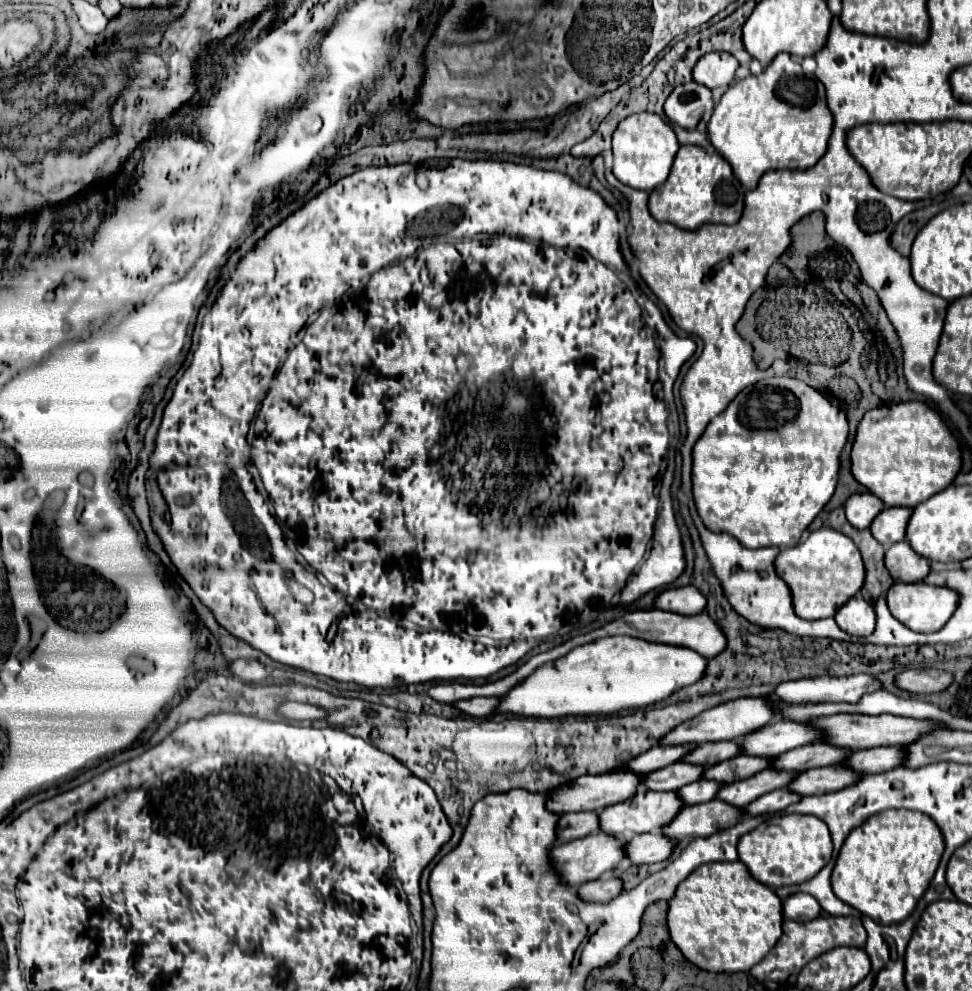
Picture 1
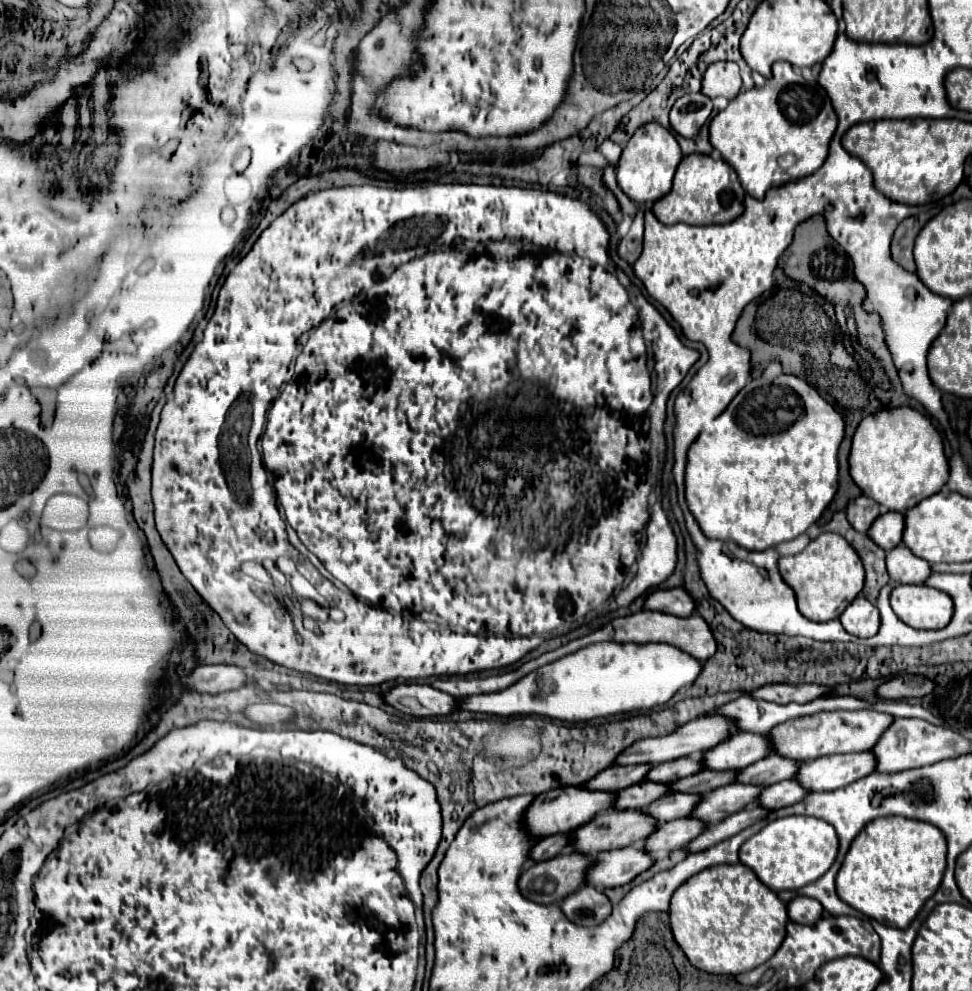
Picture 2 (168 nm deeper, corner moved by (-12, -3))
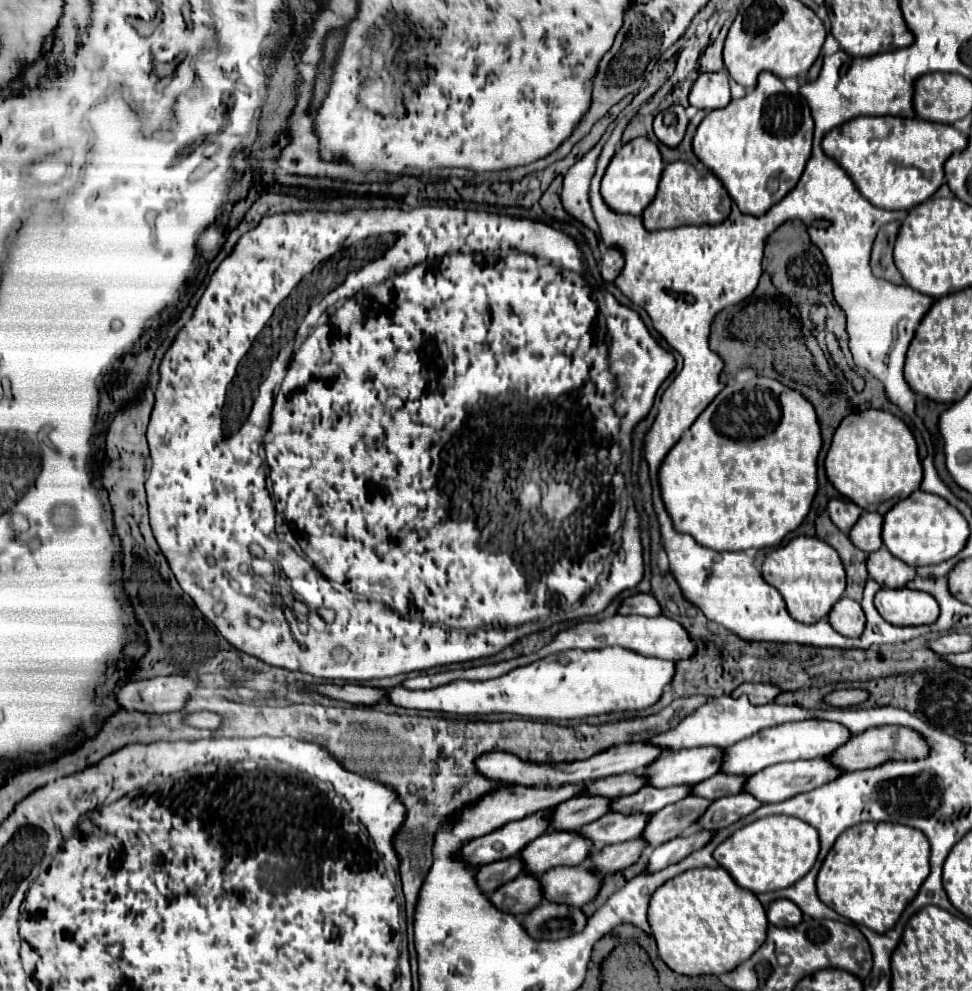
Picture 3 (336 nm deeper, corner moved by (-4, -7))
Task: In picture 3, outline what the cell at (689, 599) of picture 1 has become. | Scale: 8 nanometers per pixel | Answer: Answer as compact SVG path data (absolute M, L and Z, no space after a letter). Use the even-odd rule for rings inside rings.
M638 593L638 595L632 595L632 597L624 599L618 613L621 615L656 617L662 614L662 607L652 593Z

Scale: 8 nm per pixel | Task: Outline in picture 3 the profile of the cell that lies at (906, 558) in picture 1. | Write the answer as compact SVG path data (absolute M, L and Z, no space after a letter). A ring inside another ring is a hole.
M886 547L868 557L868 573L880 587L904 587L916 577L916 569L894 557Z

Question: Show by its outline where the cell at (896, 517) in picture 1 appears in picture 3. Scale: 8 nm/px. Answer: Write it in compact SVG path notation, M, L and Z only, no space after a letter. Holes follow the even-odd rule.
M864 513L850 531L852 543L866 553L878 551L884 545L882 525L884 525L884 517L880 513Z

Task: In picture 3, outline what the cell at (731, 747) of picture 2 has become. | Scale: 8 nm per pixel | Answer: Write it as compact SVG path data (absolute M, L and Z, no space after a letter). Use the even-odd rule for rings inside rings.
M696 747L668 751L650 765L646 775L650 777L652 787L670 787L682 783L700 783L722 771L724 749L720 747Z

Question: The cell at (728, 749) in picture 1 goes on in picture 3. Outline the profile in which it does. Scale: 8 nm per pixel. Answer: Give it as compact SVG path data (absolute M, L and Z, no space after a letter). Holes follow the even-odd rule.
M622 773L622 775L612 775L612 777L606 777L606 779L598 779L598 781L588 783L586 791L582 791L582 795L604 795L604 797L616 799L616 797L632 795L646 785L648 785L646 775Z

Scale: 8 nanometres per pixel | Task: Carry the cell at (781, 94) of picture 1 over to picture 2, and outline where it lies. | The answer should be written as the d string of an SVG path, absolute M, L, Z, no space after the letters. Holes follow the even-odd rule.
M778 61L764 87L740 91L710 123L710 143L730 163L744 187L756 199L764 199L772 187L812 175L828 157L832 133L838 125L826 91L794 73L792 65Z

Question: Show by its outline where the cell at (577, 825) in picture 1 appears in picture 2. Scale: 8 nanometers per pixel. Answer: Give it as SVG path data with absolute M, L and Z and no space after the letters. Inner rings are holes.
M566 833L564 835L552 835L552 837L546 837L546 839L540 839L532 847L530 861L536 863L536 861L544 861L544 859L556 857L556 855L560 855L566 849L566 845L568 845Z

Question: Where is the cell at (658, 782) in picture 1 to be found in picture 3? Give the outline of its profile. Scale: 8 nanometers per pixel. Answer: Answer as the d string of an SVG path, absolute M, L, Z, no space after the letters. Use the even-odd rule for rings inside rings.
M580 795L576 799L568 799L566 803L554 807L554 829L578 831L610 811L612 811L612 799L602 795L592 795L592 797Z

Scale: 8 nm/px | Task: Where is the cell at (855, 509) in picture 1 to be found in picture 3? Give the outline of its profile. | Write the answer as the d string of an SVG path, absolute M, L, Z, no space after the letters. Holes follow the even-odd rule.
M832 499L828 503L828 513L832 523L840 529L840 531L850 531L854 527L854 523L858 521L858 517L862 515L862 509L852 503L852 501L842 501L842 499Z

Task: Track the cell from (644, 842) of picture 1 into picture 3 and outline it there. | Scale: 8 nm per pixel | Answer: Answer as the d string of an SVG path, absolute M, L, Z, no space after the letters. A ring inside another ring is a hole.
M592 865L552 867L542 875L544 897L554 903L568 903L572 907L584 907L596 899L602 887L602 879L594 873Z

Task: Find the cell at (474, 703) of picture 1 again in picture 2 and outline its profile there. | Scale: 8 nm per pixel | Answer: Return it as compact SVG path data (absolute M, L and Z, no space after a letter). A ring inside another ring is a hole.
M420 683L394 685L390 691L382 693L382 699L394 709L416 717L436 717L436 715L448 715L456 711L454 697L430 685L420 685Z

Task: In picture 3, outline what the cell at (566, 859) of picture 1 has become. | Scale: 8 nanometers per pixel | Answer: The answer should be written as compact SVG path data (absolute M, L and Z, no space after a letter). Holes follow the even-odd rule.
M520 873L514 881L502 885L490 895L490 901L506 913L526 915L542 901L542 885L536 875Z

